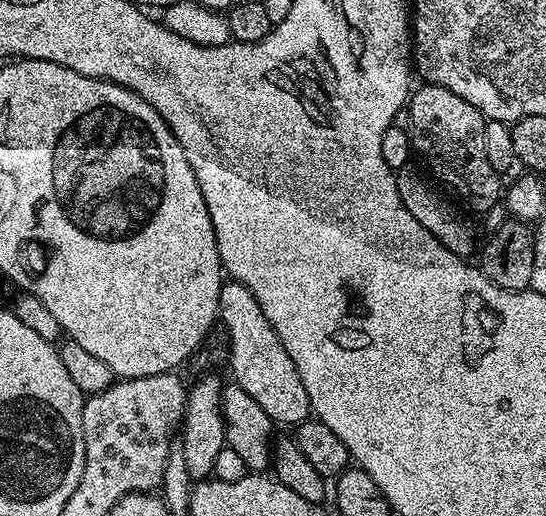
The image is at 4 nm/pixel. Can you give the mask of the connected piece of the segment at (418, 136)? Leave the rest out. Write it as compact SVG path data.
M428 82L412 93L407 101L411 114L411 126L407 129L412 140L412 151L425 159L425 164L450 188L458 192L478 214L488 212L503 196L502 177L495 171L487 158L484 146L486 119L471 102L463 102L459 94L451 94L438 84Z

